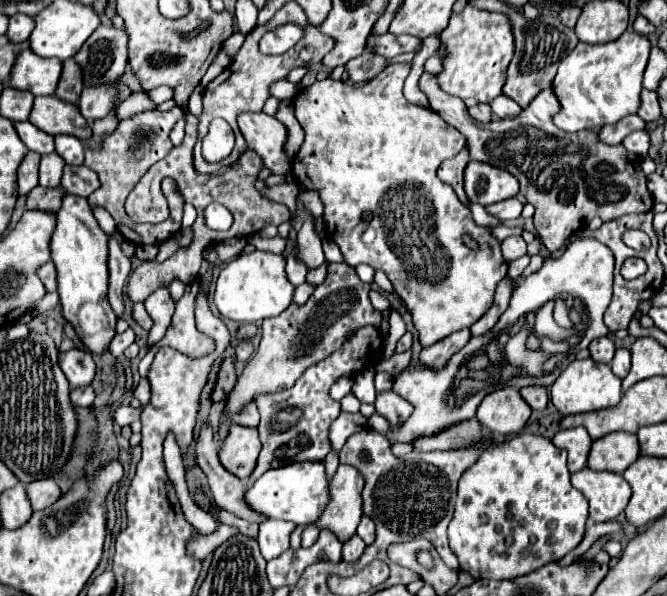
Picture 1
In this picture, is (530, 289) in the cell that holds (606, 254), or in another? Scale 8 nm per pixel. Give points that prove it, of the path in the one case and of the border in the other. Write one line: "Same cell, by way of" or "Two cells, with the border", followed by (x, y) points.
Same cell, by way of (561, 276)

